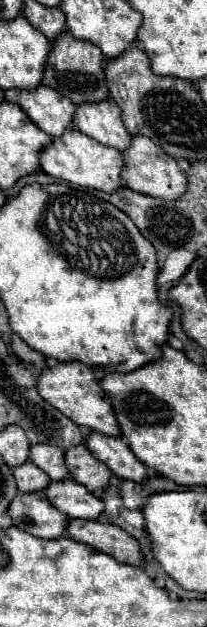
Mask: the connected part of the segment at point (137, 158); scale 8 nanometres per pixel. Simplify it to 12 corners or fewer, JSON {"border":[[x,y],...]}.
{"border":[[133,136],[123,182],[177,200],[187,174],[151,138]]}

